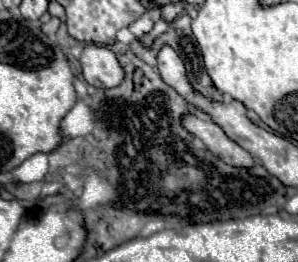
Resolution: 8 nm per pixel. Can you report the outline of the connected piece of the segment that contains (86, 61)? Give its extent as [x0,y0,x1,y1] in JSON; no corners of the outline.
[80,44,124,88]

